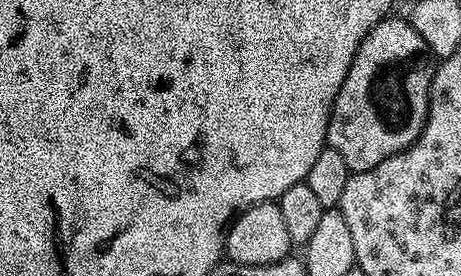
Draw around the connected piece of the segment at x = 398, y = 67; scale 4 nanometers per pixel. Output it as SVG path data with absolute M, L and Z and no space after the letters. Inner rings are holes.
M407 17L384 18L362 40L350 64L350 72L346 72L346 80L342 80L342 88L334 100L334 108L328 121L327 145L342 155L350 172L366 172L382 164L382 160L407 150L416 143L428 118L428 93L432 87L433 73L434 55L428 51L426 40L418 36Z

